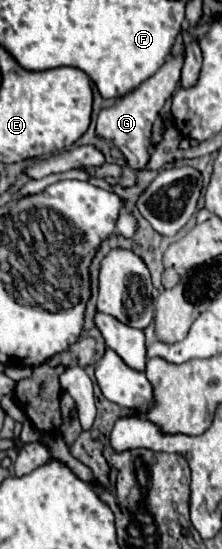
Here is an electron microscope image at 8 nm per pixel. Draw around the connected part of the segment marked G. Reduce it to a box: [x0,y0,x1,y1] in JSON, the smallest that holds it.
[96,54,184,172]

